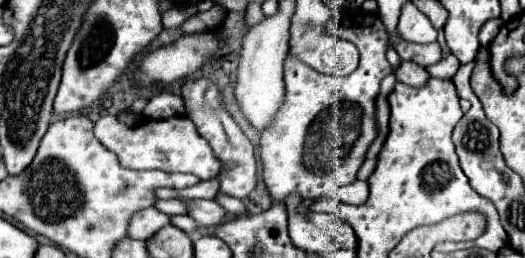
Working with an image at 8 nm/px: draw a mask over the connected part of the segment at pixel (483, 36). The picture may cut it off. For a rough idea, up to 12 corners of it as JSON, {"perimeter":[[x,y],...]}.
{"perimeter":[[500,18],[486,21],[478,33],[482,47],[494,41],[503,22]]}

